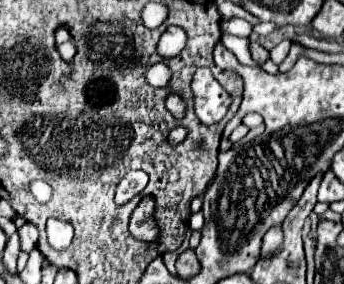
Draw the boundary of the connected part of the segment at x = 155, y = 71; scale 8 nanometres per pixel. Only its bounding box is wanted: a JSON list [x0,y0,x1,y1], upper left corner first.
[147,62,171,88]

